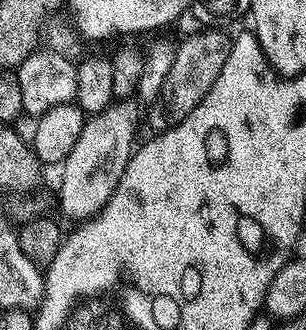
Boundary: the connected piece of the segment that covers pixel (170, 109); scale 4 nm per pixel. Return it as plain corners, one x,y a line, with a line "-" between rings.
203,27
200,33
193,33
185,38
175,49
173,65
168,77
164,81
164,87
154,105
150,108
152,130
162,131
181,123
201,99
217,83
217,75
221,75
221,67
225,67
225,59
229,59
232,38
226,37
219,27

